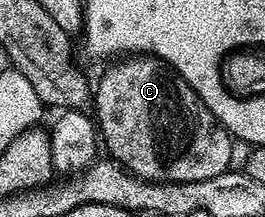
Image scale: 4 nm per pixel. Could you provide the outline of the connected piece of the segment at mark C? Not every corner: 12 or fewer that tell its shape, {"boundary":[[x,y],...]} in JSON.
{"boundary":[[168,64],[94,84],[107,155],[157,184],[229,171],[232,137]]}

